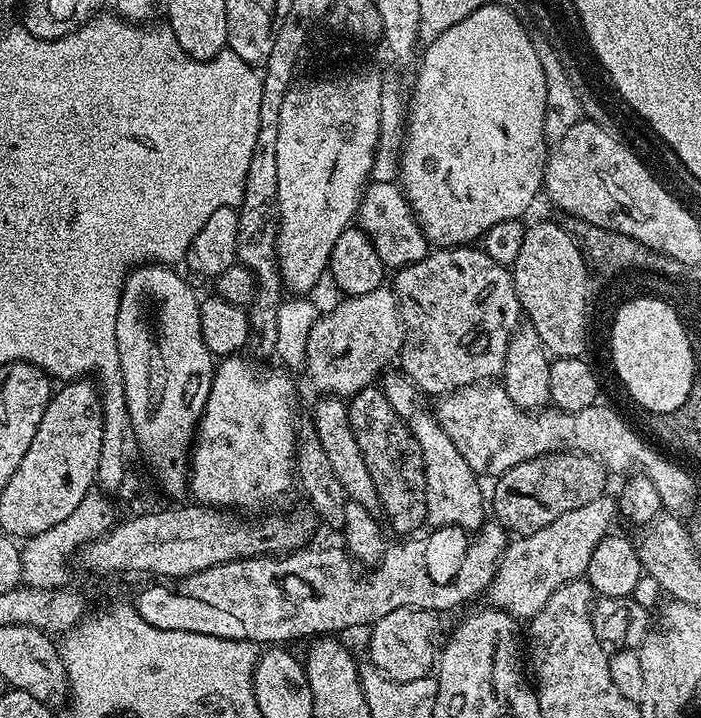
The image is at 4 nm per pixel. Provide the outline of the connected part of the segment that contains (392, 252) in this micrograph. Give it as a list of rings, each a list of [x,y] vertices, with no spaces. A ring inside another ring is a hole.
[[[375,180],[365,187],[355,223],[368,235],[374,250],[378,250],[378,258],[382,258],[385,269],[405,268],[426,258],[430,245],[416,215],[412,213],[412,207],[408,205],[408,199],[404,197],[403,187],[396,182],[391,184],[388,180]]]

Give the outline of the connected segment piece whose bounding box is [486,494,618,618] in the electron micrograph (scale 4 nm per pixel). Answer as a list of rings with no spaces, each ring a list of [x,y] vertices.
[[[605,494],[594,498],[594,502],[578,506],[578,510],[562,514],[562,518],[554,518],[550,526],[542,526],[542,530],[513,539],[496,567],[496,576],[486,589],[486,596],[492,599],[489,600],[491,607],[503,608],[514,618],[531,618],[550,602],[554,590],[569,580],[581,579],[590,566],[594,546],[598,546],[603,536],[609,535],[611,528],[608,527],[612,519],[617,519],[618,504],[610,496]]]

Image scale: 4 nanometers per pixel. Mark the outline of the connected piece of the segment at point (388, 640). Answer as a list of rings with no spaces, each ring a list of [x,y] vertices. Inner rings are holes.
[[[399,608],[390,610],[386,618],[382,618],[378,623],[371,625],[368,636],[368,656],[371,667],[390,680],[402,682],[414,682],[423,680],[429,674],[428,671],[435,669],[438,664],[438,644],[436,648],[436,620],[437,613],[428,612],[425,608]]]

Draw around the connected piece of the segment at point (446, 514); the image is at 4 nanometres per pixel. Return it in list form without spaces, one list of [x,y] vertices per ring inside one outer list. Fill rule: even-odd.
[[[396,370],[392,371],[383,377],[385,380],[382,380],[382,387],[390,406],[394,406],[397,414],[411,428],[422,450],[426,470],[427,523],[432,526],[457,524],[459,528],[465,530],[479,529],[486,520],[486,492],[485,489],[484,492],[480,489],[481,481],[478,479],[478,473],[470,466],[470,462],[466,462],[466,458],[462,458],[458,446],[454,446],[454,438],[450,438],[450,434],[442,430],[435,415],[429,409],[428,412],[424,409],[424,404],[420,401],[422,399],[420,389],[407,376]]]

